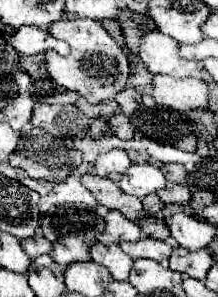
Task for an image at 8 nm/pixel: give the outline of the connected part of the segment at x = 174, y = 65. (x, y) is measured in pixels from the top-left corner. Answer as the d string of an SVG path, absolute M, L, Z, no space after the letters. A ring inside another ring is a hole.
M151 31L141 39L139 59L151 73L163 73L171 77L195 77L201 71L197 61L179 57L179 43L159 31Z

